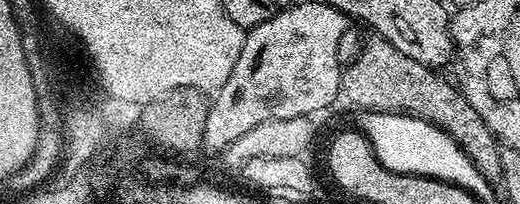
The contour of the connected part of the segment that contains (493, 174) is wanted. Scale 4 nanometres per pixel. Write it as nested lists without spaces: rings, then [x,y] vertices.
[[[374,39],[375,41],[371,41],[367,46],[364,47],[363,50],[360,51],[359,54],[356,55],[355,58],[351,61],[351,66],[344,68],[341,73],[341,93],[345,98],[348,97],[349,100],[355,104],[354,108],[356,110],[371,110],[375,113],[392,113],[397,116],[409,116],[409,117],[417,117],[423,121],[428,121],[435,128],[439,128],[441,132],[445,135],[449,136],[459,145],[461,151],[465,153],[472,161],[474,167],[484,176],[485,180],[491,186],[498,186],[503,179],[503,168],[501,167],[501,159],[499,158],[499,154],[501,152],[500,145],[501,142],[498,137],[495,136],[495,133],[491,128],[485,123],[485,119],[481,119],[481,115],[477,115],[477,111],[473,111],[473,107],[469,103],[469,99],[467,98],[467,94],[463,92],[462,88],[450,85],[449,82],[446,81],[445,78],[442,77],[442,72],[436,71],[430,65],[422,65],[421,63],[417,63],[417,59],[409,59],[409,55],[401,55],[401,51],[397,51],[397,47],[393,47],[387,41],[382,39]]]

